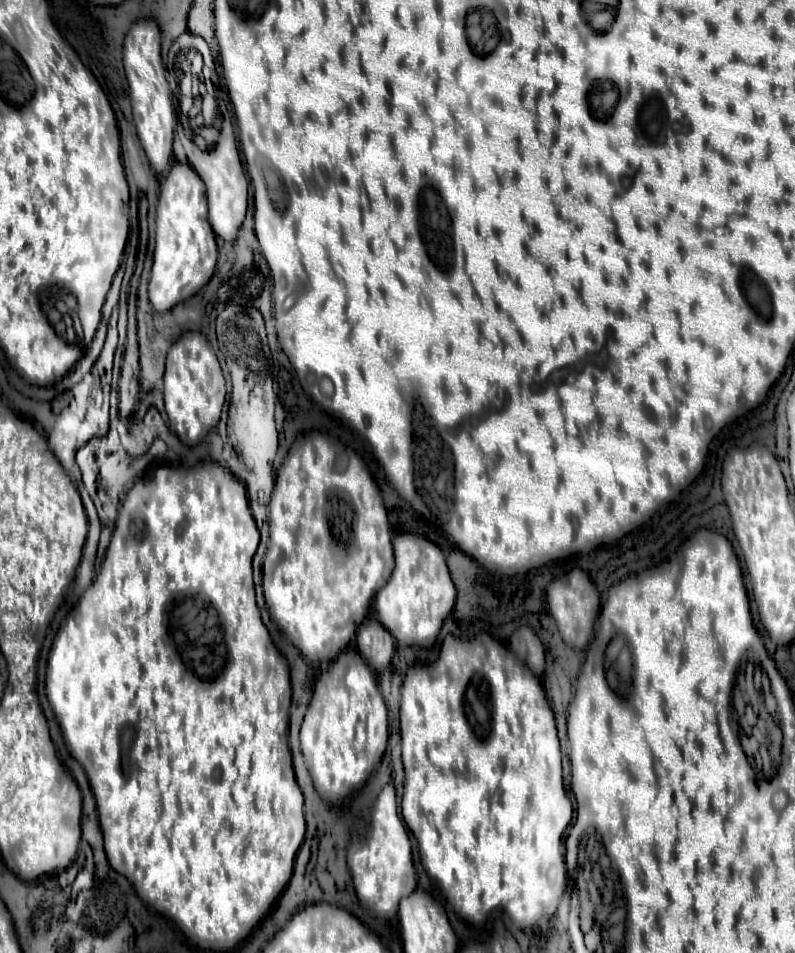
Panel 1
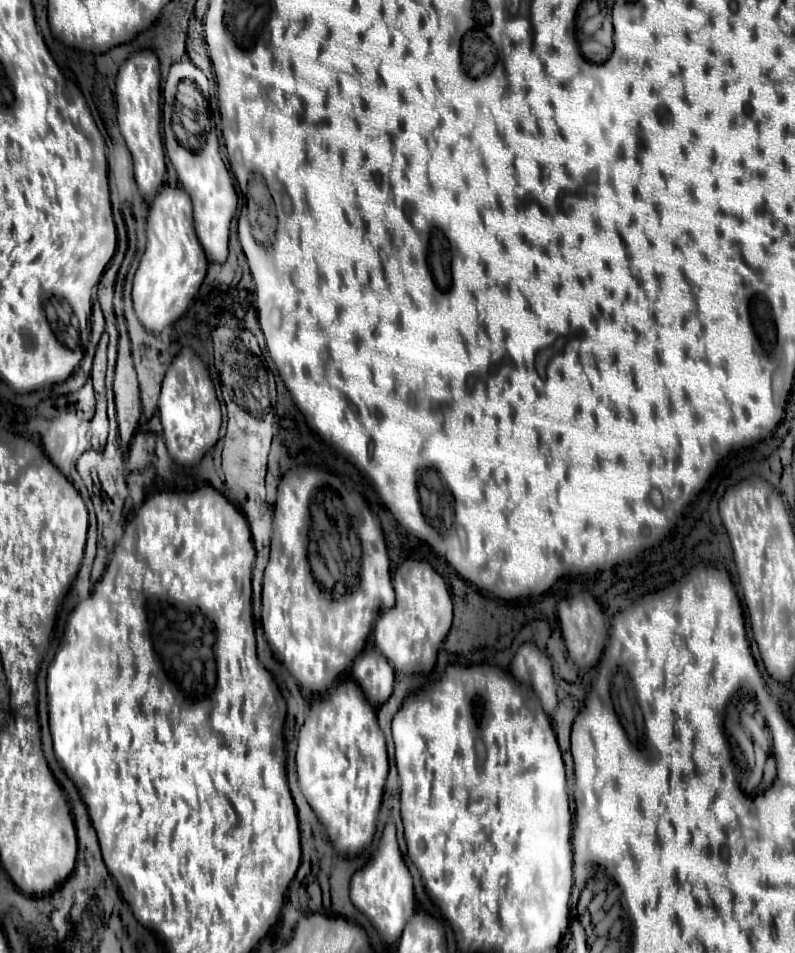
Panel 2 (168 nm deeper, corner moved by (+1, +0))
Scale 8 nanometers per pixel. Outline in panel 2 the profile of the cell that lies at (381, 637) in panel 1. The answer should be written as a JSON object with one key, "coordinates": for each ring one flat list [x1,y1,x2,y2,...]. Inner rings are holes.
{"coordinates":[[366,647,352,665,354,681,358,687,362,687,368,703,376,709,386,703,386,699,390,699,394,691,394,675,396,673,392,665,374,647]]}

